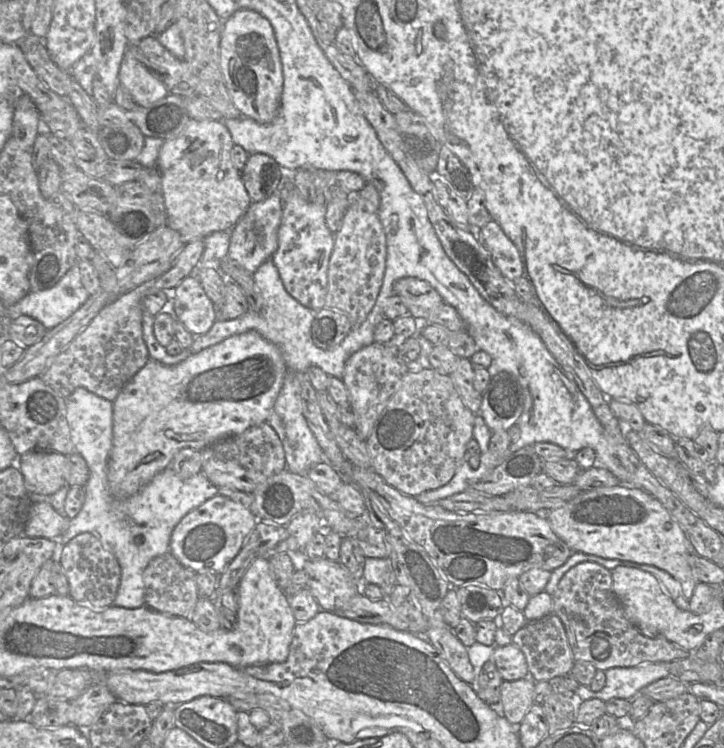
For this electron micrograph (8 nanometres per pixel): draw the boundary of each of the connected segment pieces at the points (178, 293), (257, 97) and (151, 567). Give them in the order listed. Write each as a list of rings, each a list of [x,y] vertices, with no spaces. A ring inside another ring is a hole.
[[[195,275],[182,280],[174,289],[174,312],[194,336],[207,333],[217,318],[217,308],[206,295]]]
[[[240,9],[223,20],[220,68],[234,106],[243,117],[269,124],[280,112],[283,73],[278,44],[271,23],[260,13]]]
[[[169,551],[153,558],[143,572],[145,605],[174,616],[189,618],[199,600],[196,573],[184,567]]]

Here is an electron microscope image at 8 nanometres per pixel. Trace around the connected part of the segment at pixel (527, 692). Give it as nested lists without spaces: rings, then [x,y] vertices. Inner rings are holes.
[[[523,678],[516,681],[503,681],[499,711],[510,724],[520,724],[534,704],[535,681]]]

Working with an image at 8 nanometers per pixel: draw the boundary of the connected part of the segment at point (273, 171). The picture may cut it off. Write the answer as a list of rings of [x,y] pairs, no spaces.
[[[251,154],[241,171],[244,187],[252,202],[262,202],[278,191],[287,172],[266,154]]]

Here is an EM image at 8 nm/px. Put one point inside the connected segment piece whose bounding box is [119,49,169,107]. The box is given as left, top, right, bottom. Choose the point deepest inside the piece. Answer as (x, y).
(146, 89)

